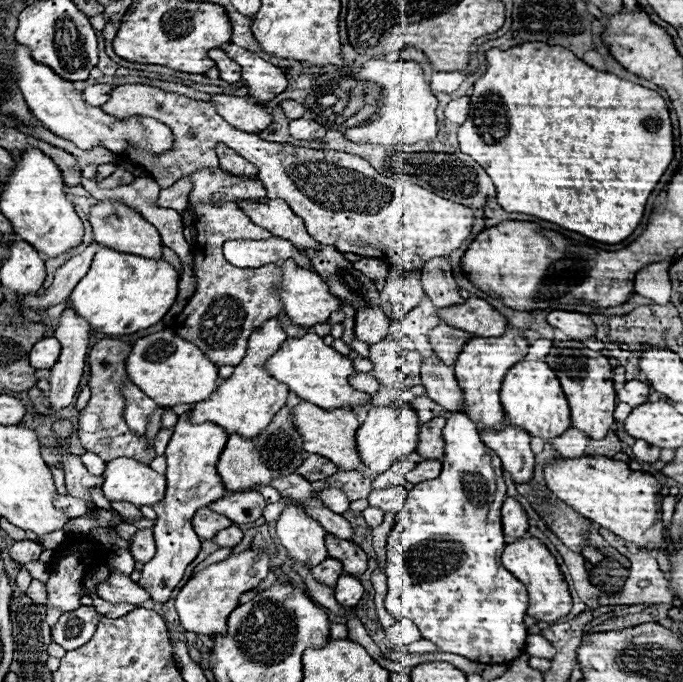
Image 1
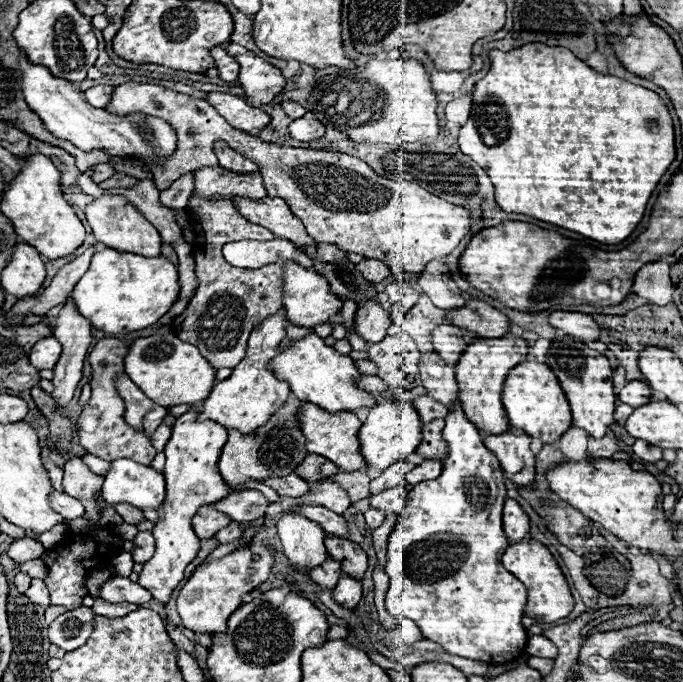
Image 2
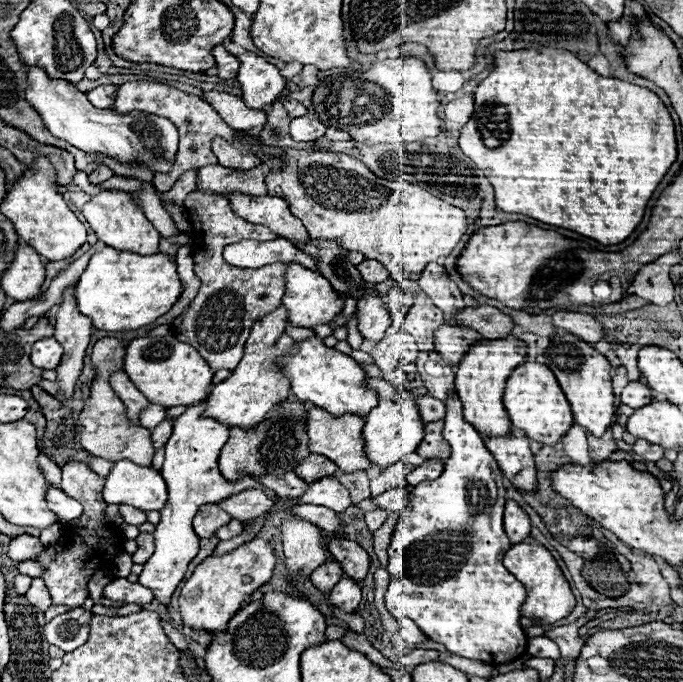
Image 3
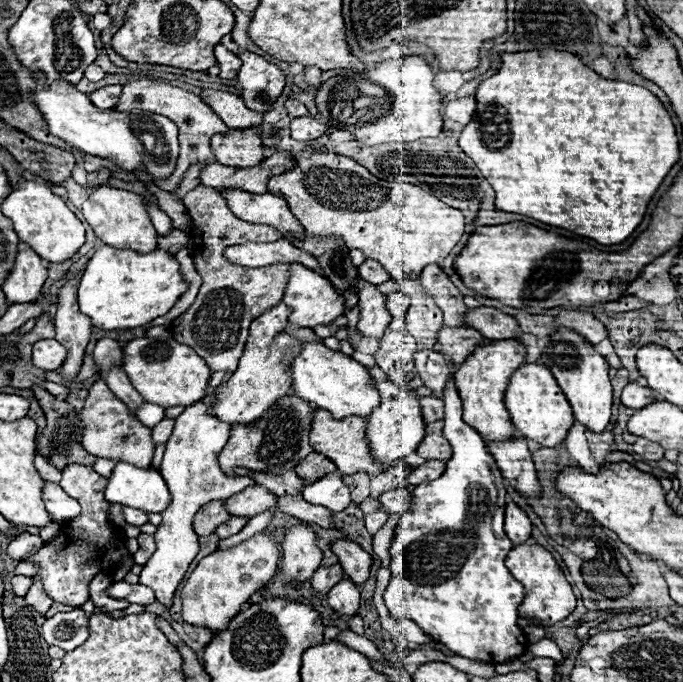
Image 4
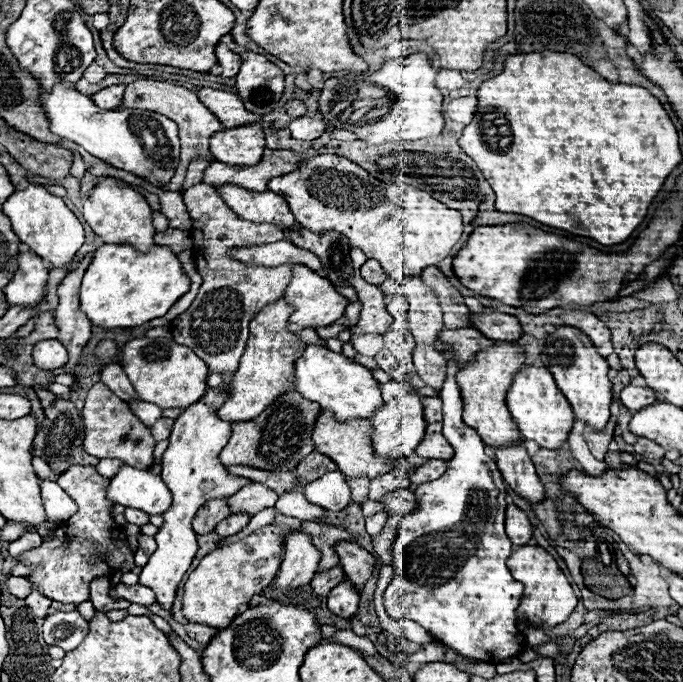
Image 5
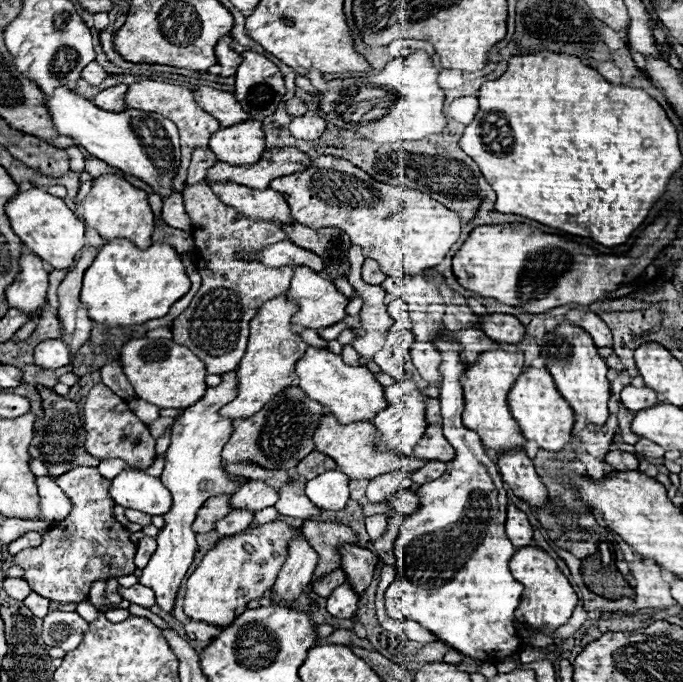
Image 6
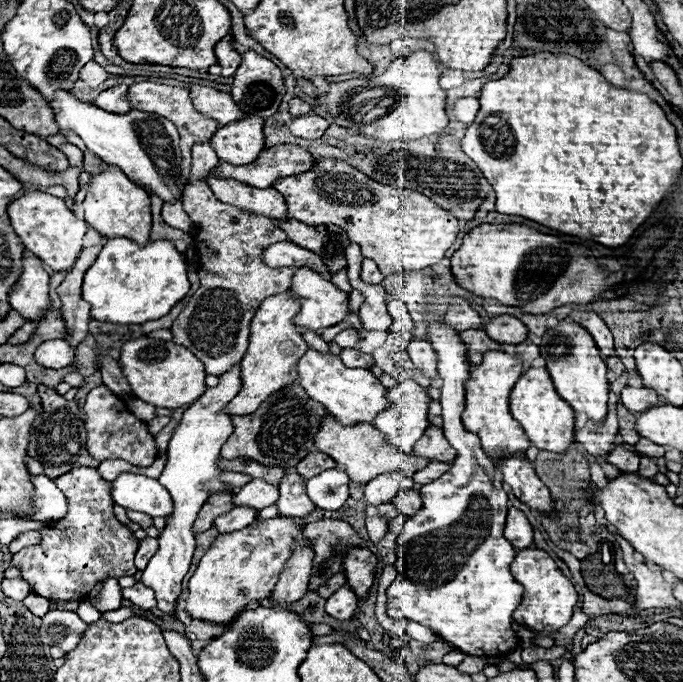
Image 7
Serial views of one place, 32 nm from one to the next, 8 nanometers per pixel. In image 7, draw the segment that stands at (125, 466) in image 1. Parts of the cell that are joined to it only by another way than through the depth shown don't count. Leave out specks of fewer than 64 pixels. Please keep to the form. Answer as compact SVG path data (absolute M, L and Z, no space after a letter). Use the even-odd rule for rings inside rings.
M122 472L112 482L112 498L118 506L150 516L172 514L172 498L168 490L158 480L144 474Z

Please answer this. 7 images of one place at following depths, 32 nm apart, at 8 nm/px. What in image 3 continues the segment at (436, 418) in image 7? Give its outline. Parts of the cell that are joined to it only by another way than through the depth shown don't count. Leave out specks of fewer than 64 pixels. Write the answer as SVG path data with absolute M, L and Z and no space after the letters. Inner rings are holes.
M418 396L416 406L420 410L424 424L434 422L434 420L442 420L446 416L446 404L440 404L440 400L432 400L432 396Z

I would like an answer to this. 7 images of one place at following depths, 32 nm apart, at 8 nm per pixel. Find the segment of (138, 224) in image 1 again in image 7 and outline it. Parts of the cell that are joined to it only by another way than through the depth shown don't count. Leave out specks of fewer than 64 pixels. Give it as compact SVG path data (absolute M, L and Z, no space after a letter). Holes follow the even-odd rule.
M108 166L98 176L92 176L90 190L86 200L82 202L84 216L88 226L96 228L104 238L128 238L140 246L150 244L150 230L152 230L152 214L150 214L150 198L148 192L132 184L120 168Z

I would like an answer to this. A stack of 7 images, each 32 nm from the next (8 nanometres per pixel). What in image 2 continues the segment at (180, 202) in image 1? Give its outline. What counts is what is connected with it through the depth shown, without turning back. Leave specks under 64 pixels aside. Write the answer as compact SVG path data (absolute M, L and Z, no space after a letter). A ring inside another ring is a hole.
M184 174L176 180L168 190L160 192L160 204L174 210L184 210L188 204L188 196L192 194L192 174Z

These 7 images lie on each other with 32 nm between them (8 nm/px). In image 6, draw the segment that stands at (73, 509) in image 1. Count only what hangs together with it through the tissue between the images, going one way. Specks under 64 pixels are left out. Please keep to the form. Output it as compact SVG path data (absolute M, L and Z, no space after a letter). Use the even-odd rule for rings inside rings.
M38 478L38 494L44 520L60 522L72 512L70 498L60 490L60 486L52 478Z

